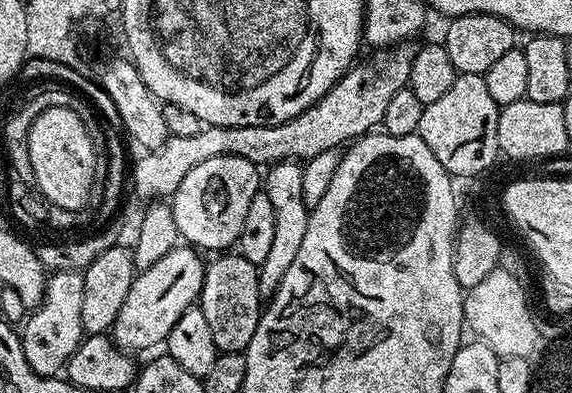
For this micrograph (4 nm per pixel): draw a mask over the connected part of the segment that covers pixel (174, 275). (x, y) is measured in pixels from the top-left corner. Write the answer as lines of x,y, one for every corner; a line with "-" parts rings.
176,247
169,251
169,255
161,255
161,259
153,263
153,267
136,272
135,281
129,287
129,295
125,295
125,303
121,303
121,311
117,311
113,326
113,340
120,349
151,349
154,345
162,346
166,342
169,331
173,331
173,323
177,323
181,314
198,302
199,292
203,289
205,261
198,255
200,256
194,248

